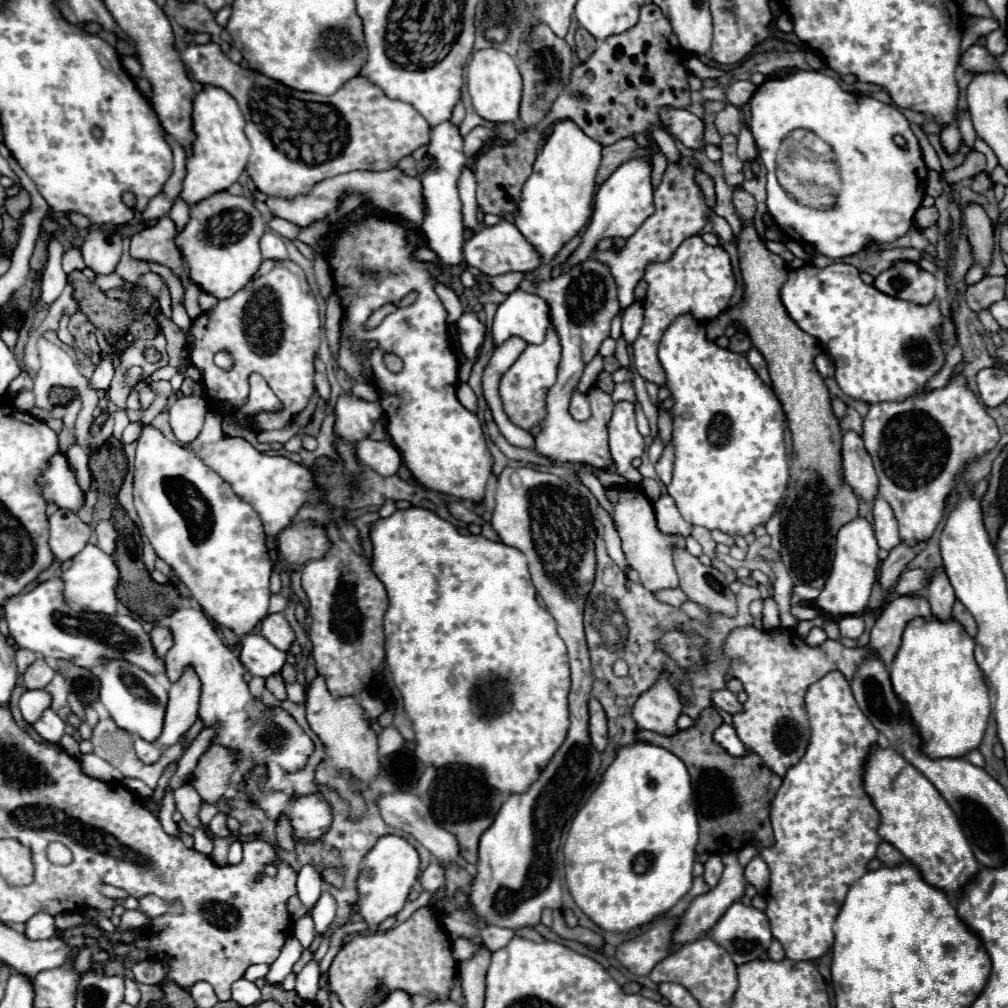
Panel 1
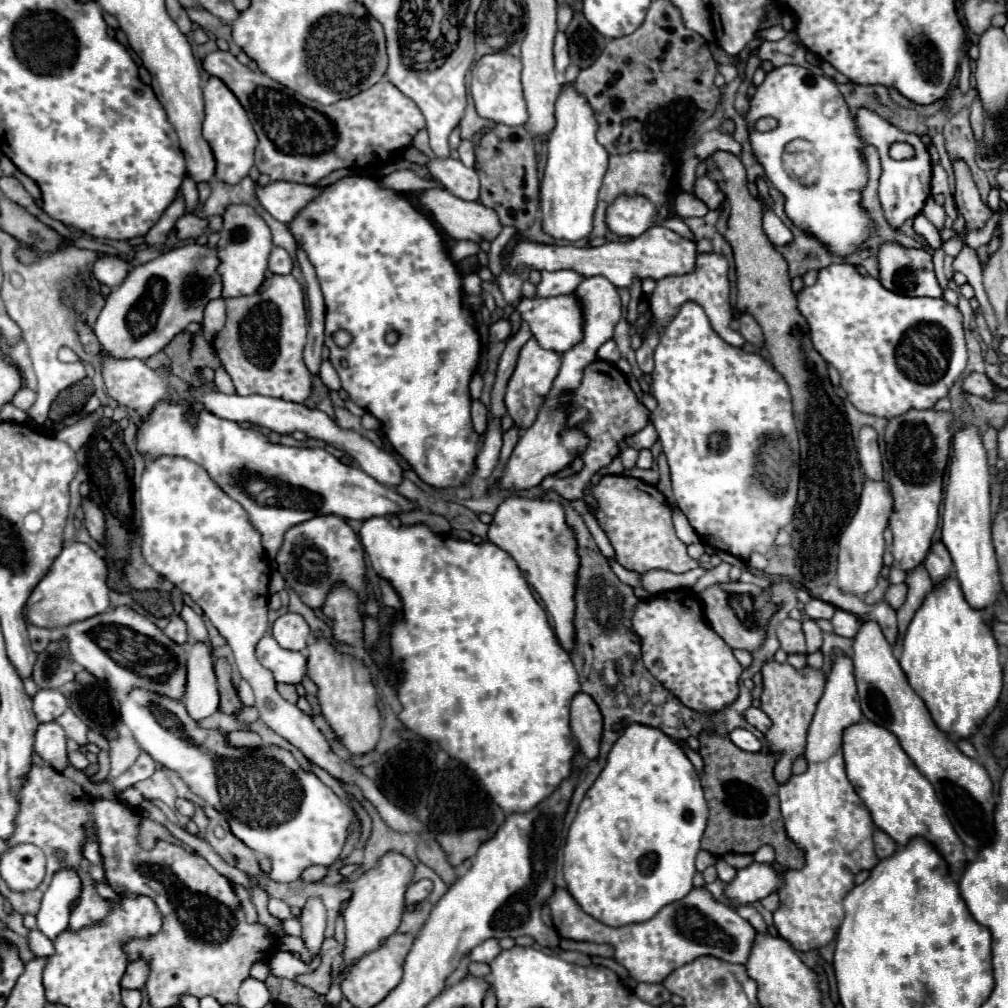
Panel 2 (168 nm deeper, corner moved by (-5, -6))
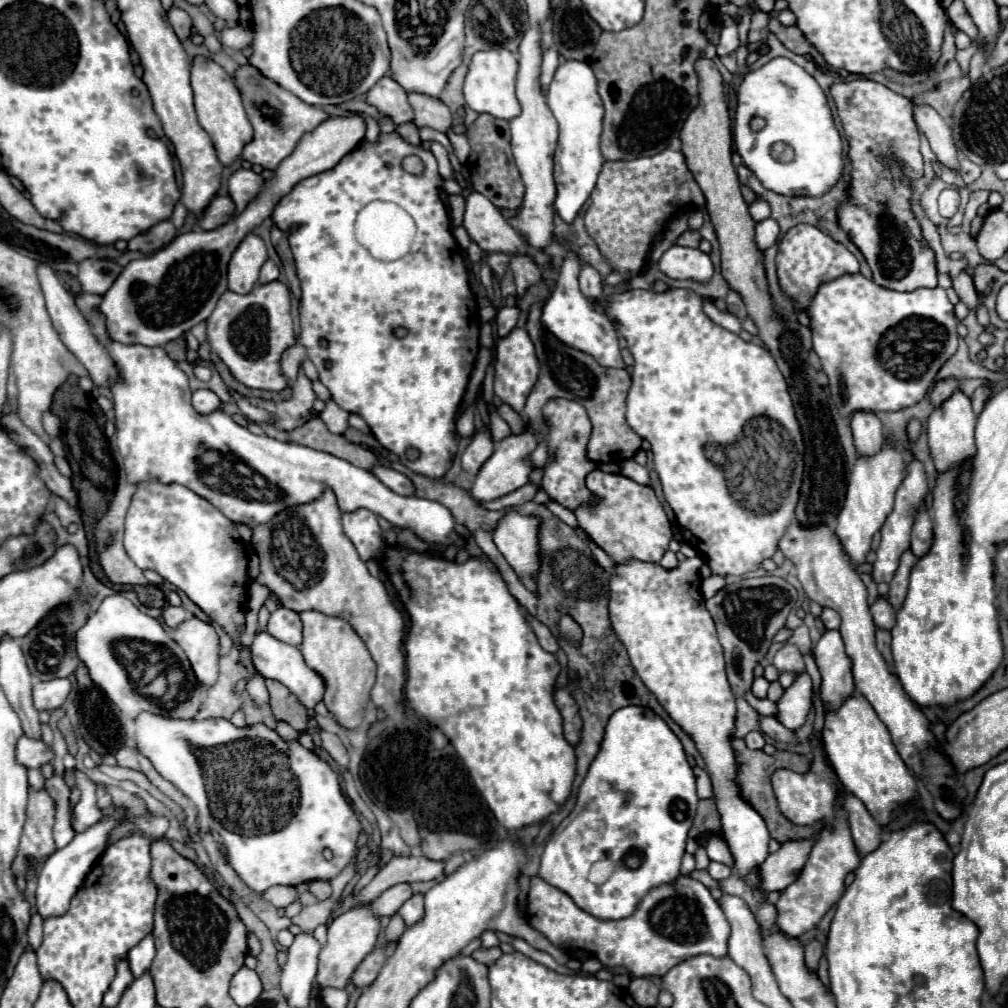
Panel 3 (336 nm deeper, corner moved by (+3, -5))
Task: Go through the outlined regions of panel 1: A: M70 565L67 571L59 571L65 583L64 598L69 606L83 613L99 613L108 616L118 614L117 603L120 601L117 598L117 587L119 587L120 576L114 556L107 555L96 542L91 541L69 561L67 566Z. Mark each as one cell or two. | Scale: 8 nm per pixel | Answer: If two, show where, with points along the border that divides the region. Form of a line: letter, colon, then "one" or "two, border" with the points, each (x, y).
A: one

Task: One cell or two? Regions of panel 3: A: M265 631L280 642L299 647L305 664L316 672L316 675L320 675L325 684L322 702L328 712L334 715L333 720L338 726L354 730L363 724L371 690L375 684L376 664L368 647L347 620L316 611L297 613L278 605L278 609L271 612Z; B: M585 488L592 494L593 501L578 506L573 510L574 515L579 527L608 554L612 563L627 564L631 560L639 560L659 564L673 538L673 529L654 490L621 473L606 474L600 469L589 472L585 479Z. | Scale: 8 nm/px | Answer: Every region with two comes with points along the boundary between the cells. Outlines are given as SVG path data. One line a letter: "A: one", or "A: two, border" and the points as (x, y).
A: two, border (299, 613), (299, 619), (302, 624), (302, 640), (299, 646)
B: one

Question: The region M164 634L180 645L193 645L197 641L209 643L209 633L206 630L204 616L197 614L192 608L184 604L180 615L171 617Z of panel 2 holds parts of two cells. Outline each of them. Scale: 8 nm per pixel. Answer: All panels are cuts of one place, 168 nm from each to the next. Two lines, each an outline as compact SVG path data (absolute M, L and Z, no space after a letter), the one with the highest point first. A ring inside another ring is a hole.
M184 604L179 617L187 625L188 640L186 644L193 645L197 641L209 643L209 633L205 625L206 619L204 619L203 615L197 614L192 608Z
M174 615L174 617L171 617L169 620L170 622L167 624L167 627L163 629L164 634L175 643L186 645L188 634L187 625L185 625L184 620L177 615Z

